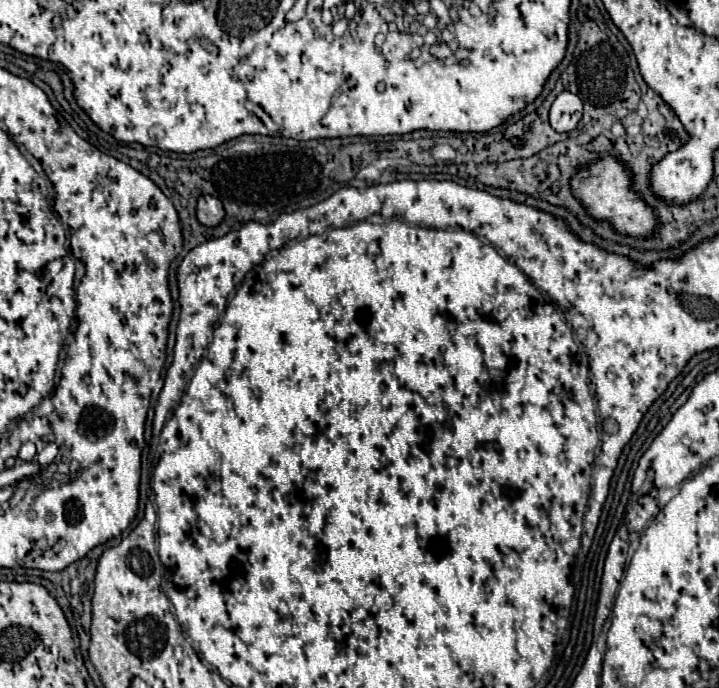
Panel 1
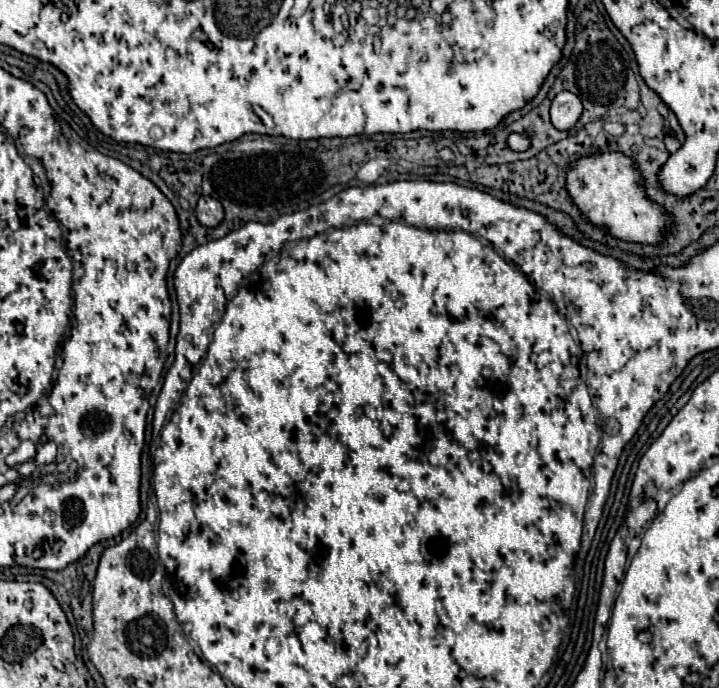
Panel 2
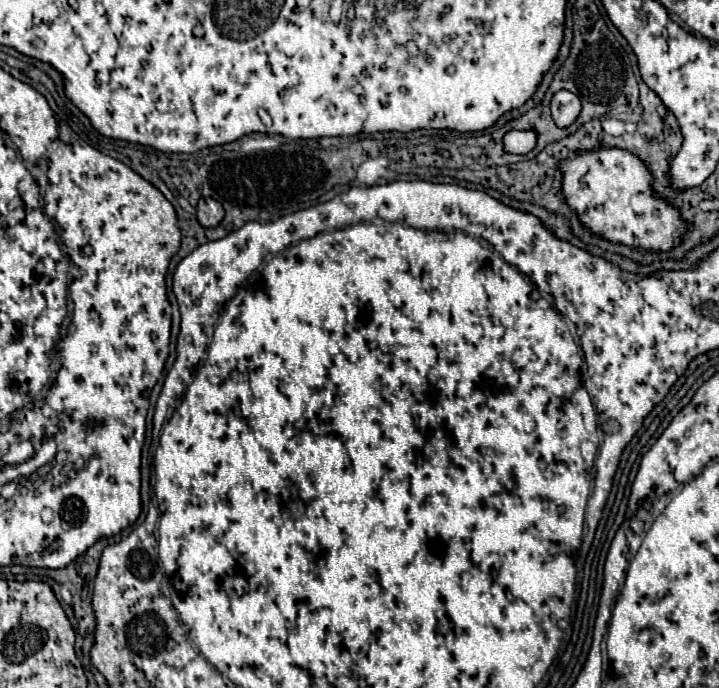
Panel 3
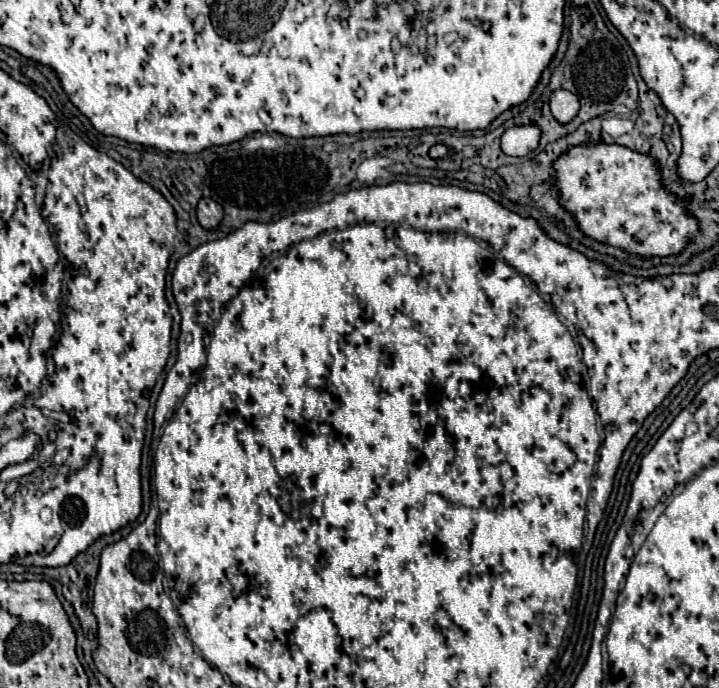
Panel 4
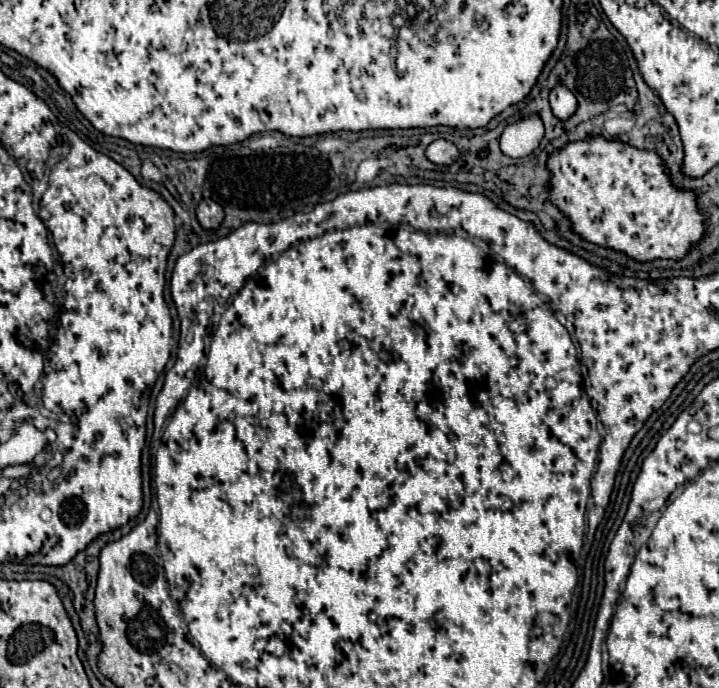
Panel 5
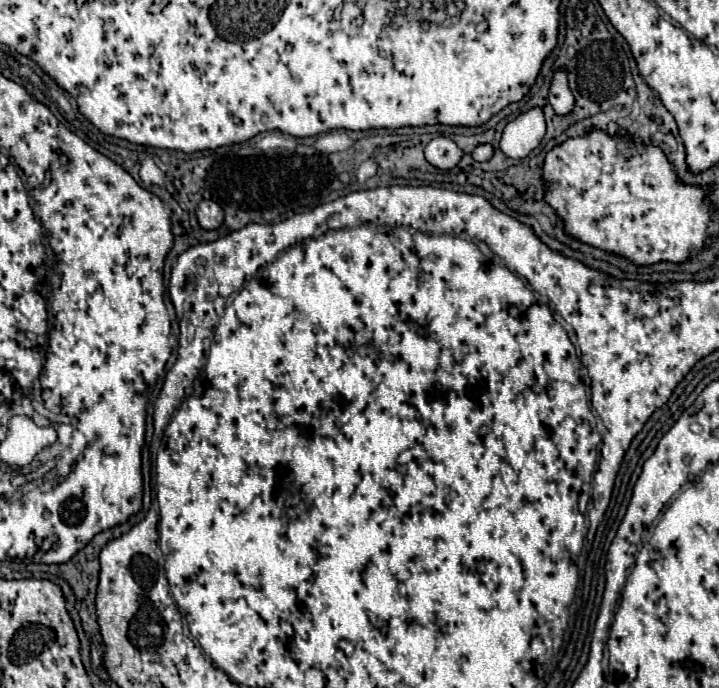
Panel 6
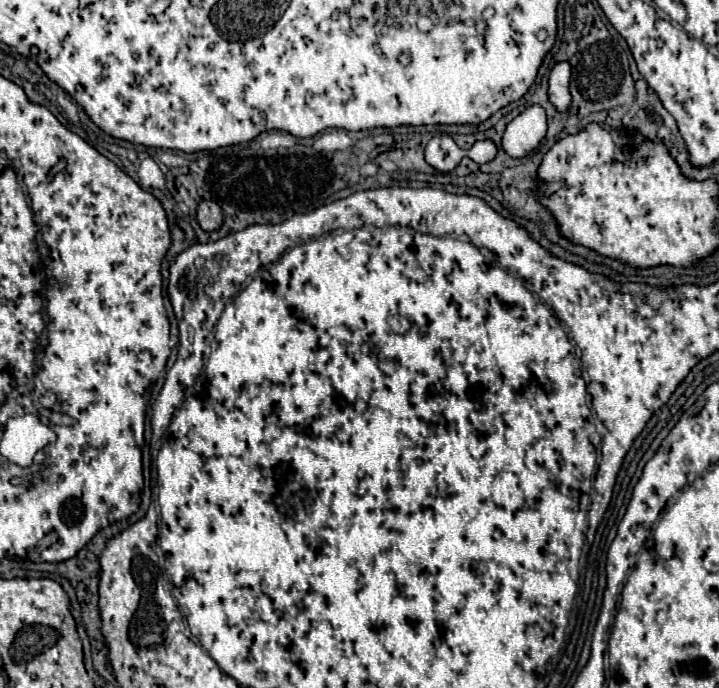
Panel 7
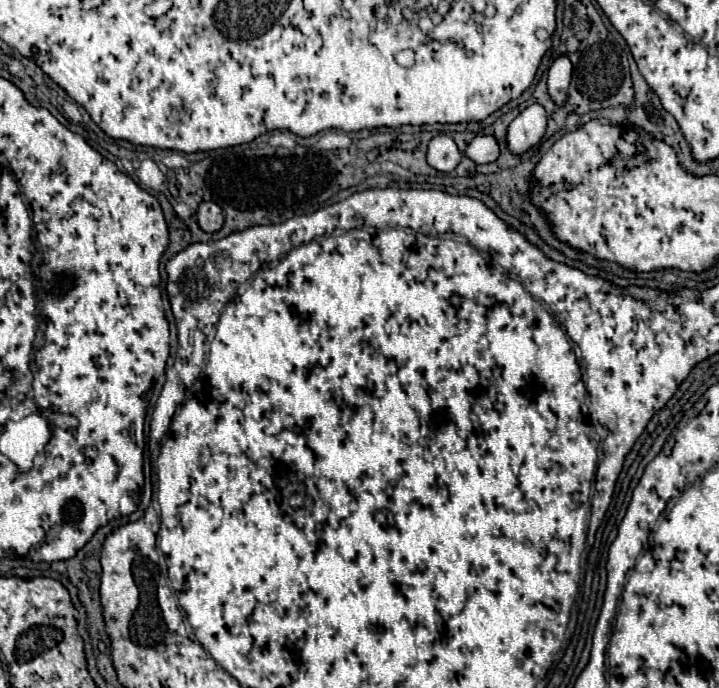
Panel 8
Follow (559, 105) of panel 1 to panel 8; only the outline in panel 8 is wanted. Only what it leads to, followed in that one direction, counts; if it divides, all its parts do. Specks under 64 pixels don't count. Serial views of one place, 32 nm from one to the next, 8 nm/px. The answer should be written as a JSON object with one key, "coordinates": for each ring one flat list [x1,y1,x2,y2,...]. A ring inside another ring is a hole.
{"coordinates":[[560,56,554,60,554,64,548,70,548,92,556,102,566,100,566,90,572,76,572,64,566,56]]}

